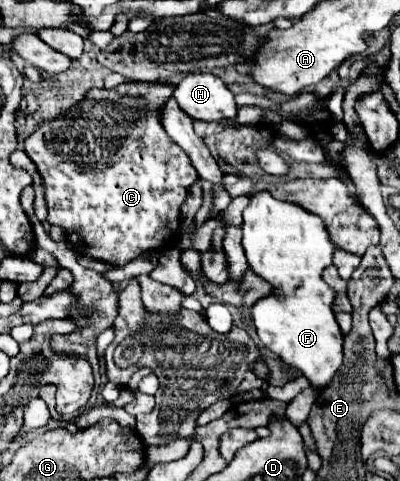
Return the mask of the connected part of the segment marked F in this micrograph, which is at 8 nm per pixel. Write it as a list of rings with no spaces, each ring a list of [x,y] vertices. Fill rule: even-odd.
[[[262,190],[250,198],[248,208],[244,210],[242,230],[244,230],[242,246],[248,258],[248,266],[274,286],[274,294],[258,300],[252,306],[252,320],[256,324],[260,340],[288,366],[302,370],[314,388],[322,390],[330,386],[336,370],[343,364],[343,336],[332,312],[334,290],[322,280],[322,270],[332,264],[332,254],[336,250],[322,218],[292,202],[276,200],[272,198],[272,194]]]

